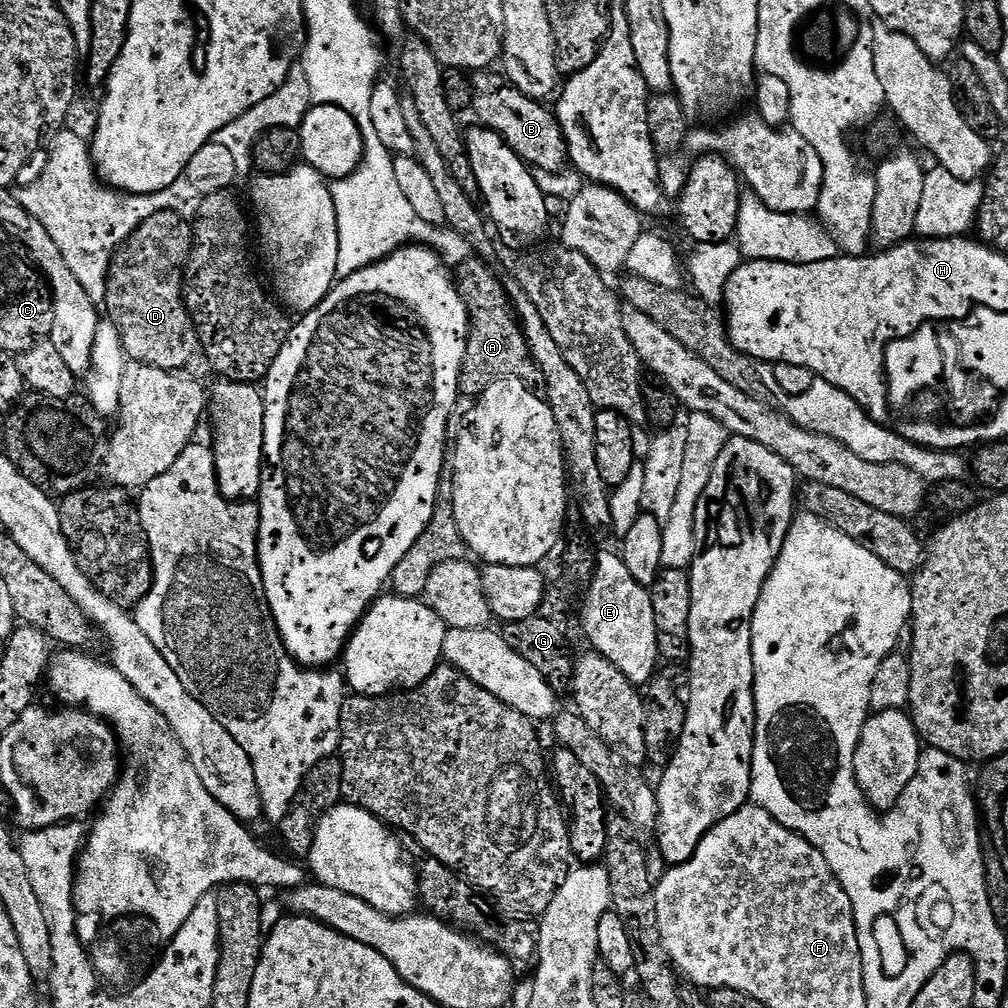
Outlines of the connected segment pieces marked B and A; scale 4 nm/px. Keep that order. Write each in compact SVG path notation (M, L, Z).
M476 70L471 73L472 76L472 108L476 111L476 116L483 127L490 131L499 132L510 147L515 150L517 155L524 160L525 164L533 169L559 172L569 163L568 148L564 131L558 121L556 113L547 103L539 100L531 100L522 90L518 90L508 81L507 76L496 70Z
M473 258L455 265L454 279L462 302L468 311L468 341L460 371L460 391L463 395L480 397L496 380L517 376L534 395L543 397L546 378L534 362L526 338L520 333L520 321L512 306L509 289L487 268L485 261Z

